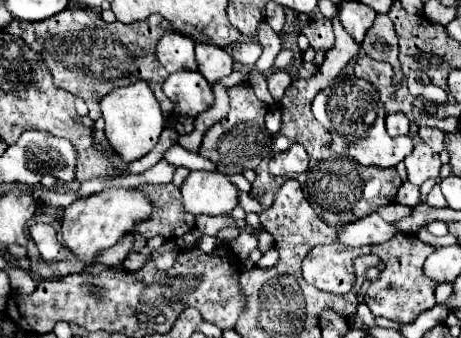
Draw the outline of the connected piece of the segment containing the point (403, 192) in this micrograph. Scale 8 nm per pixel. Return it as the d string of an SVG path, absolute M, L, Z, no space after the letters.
M406 181L399 188L394 202L413 207L420 202L420 198L418 198L419 194L420 187Z

